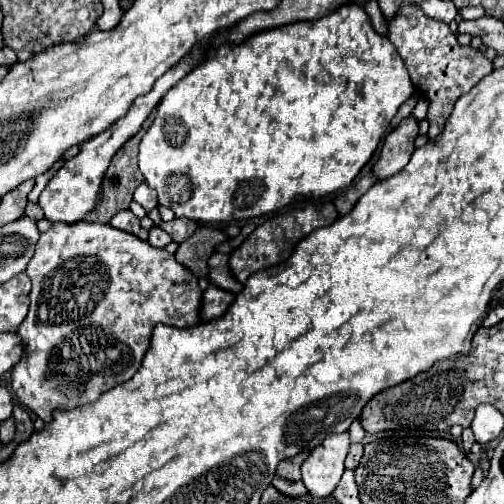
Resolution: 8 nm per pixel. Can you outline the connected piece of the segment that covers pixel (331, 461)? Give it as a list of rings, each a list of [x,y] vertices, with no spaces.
[[[349,432],[327,436],[321,446],[317,446],[309,458],[303,462],[303,484],[315,498],[329,496],[339,484],[345,472],[345,456],[349,452]]]

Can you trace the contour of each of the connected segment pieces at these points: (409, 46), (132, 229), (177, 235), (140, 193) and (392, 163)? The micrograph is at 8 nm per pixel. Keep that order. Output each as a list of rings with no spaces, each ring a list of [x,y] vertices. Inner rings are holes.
[[[405,2],[399,14],[393,20],[389,20],[389,40],[401,54],[411,74],[411,82],[415,90],[429,100],[427,120],[431,126],[427,136],[433,140],[441,134],[447,118],[451,116],[455,100],[461,94],[469,92],[483,76],[493,72],[493,62],[471,46],[465,48],[459,46],[457,36],[449,30],[445,22],[425,16],[423,10],[413,6],[411,2]]]
[[[121,210],[121,212],[117,212],[117,214],[113,216],[113,220],[111,220],[111,226],[113,226],[113,228],[119,228],[119,230],[123,230],[123,232],[129,232],[129,234],[141,238],[141,240],[147,240],[147,230],[141,228],[139,218],[137,218],[131,210]]]
[[[175,218],[175,220],[171,220],[171,222],[161,222],[159,226],[161,226],[165,232],[169,232],[175,242],[185,242],[185,240],[191,238],[193,232],[197,230],[197,224],[191,222],[191,220],[185,220],[185,218]]]
[[[145,182],[135,190],[135,196],[133,196],[135,202],[139,202],[147,212],[157,208],[157,192],[153,188],[149,188]]]
[[[407,116],[393,132],[387,134],[381,156],[373,166],[373,172],[379,180],[389,178],[405,168],[415,150],[413,142],[417,136],[419,136],[419,120],[415,116]]]

